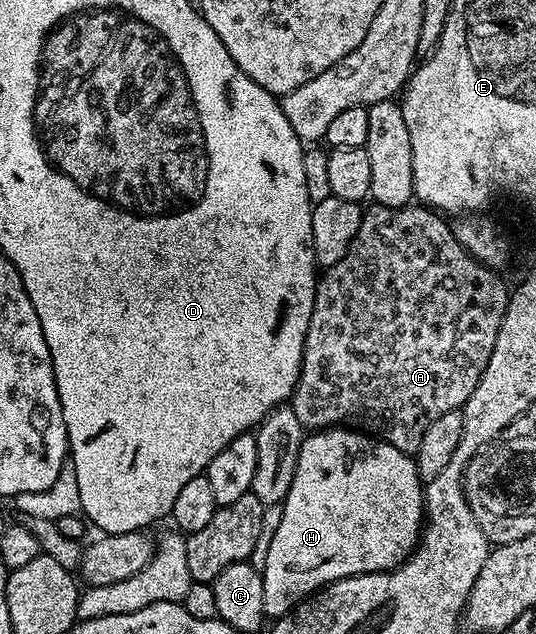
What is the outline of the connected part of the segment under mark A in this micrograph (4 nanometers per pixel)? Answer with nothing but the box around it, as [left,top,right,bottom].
[293,204,508,456]

